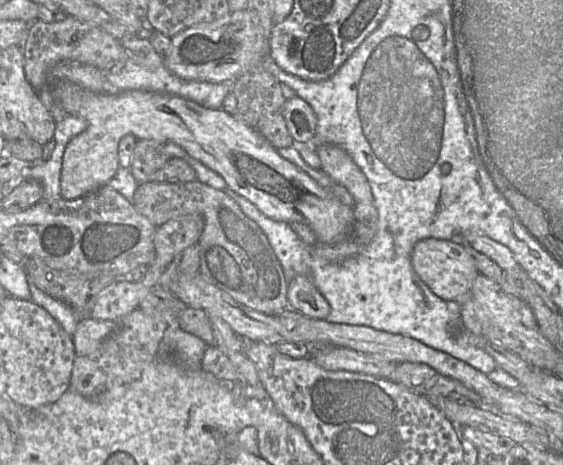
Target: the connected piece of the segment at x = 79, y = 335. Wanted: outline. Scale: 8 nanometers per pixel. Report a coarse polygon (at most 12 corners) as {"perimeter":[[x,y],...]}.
{"perimeter":[[81,317],[72,334],[76,357],[90,355],[118,321]]}

